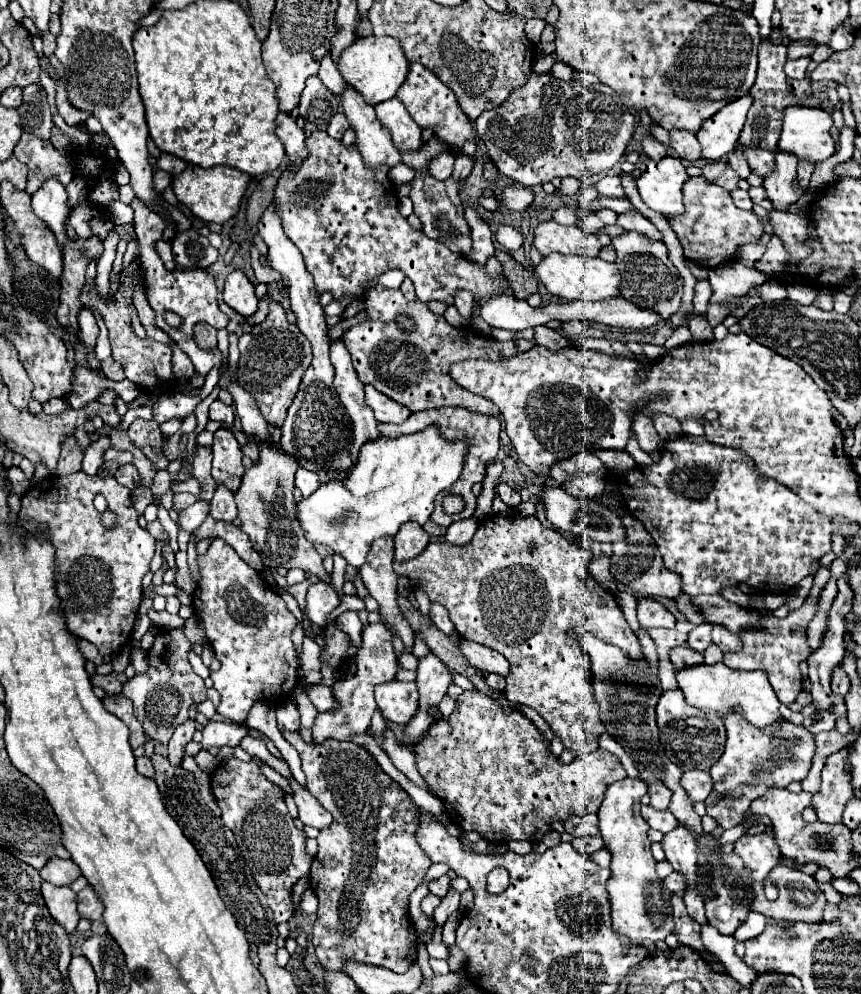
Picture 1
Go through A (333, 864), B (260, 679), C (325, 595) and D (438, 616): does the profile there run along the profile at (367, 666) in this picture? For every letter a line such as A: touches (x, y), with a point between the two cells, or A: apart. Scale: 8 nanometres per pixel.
A: touches (332, 738)
B: apart
C: apart
D: apart

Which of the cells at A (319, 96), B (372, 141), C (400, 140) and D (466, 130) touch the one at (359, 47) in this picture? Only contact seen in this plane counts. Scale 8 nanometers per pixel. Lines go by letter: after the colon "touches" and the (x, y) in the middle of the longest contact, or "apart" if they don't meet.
A: apart
B: touches (360, 93)
C: touches (384, 100)
D: touches (404, 80)

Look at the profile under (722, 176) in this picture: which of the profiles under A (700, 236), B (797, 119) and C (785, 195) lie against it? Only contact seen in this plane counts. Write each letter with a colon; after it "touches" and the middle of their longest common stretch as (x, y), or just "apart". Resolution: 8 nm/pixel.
A: touches (715, 183)
B: apart
C: apart

